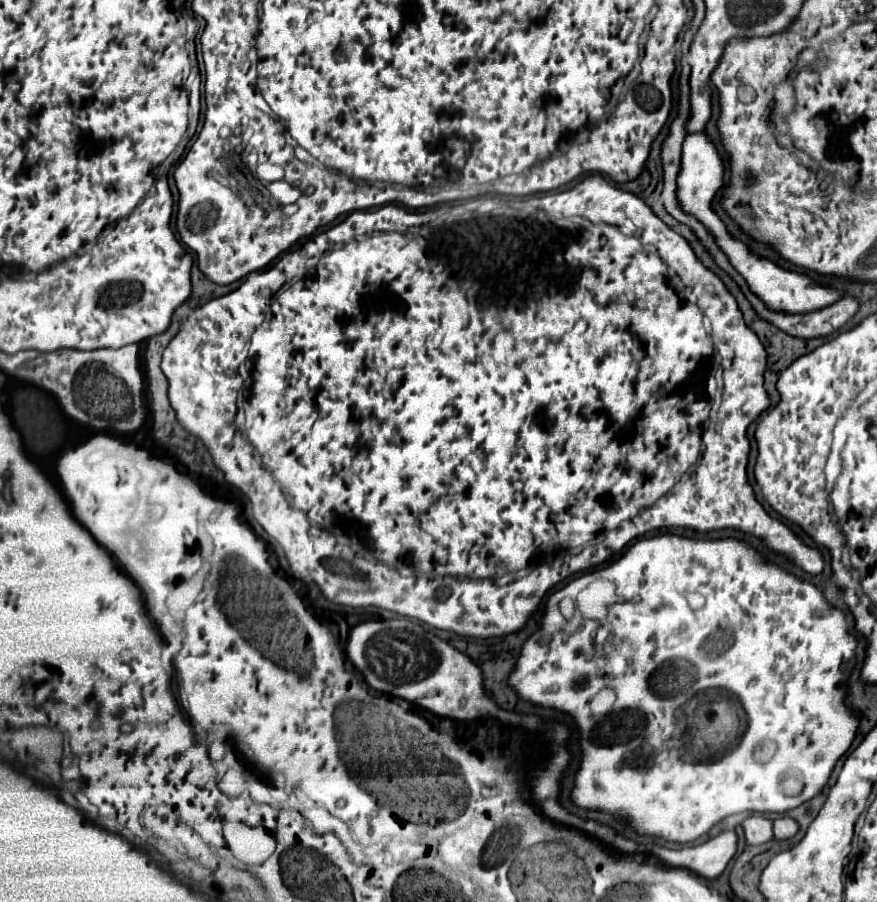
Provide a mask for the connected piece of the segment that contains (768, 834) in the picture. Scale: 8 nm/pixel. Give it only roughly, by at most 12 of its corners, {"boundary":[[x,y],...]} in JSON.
{"boundary":[[752,815],[742,823],[748,845],[772,841],[772,821]]}

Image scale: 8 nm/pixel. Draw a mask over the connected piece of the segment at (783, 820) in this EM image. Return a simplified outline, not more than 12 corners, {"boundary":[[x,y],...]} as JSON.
{"boundary":[[790,817],[774,821],[774,839],[792,839],[798,823]]}

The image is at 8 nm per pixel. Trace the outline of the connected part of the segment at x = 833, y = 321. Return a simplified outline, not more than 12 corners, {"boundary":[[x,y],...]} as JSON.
{"boundary":[[854,295],[824,309],[788,315],[768,309],[768,321],[810,339],[836,333],[860,309]]}

